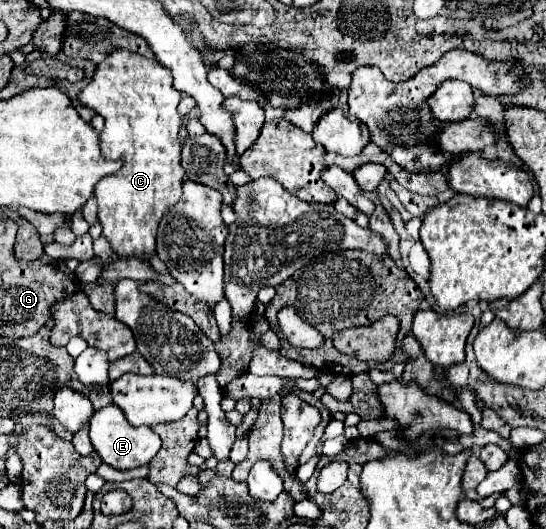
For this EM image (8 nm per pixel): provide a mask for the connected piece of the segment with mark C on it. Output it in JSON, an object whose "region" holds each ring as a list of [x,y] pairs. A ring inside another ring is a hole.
{"region":[[[113,51],[103,63],[97,65],[93,81],[81,91],[79,99],[83,105],[95,109],[103,119],[105,127],[99,135],[101,153],[105,159],[123,161],[123,167],[115,175],[107,175],[95,187],[95,199],[99,205],[99,223],[103,225],[103,235],[111,243],[111,249],[119,257],[141,257],[145,253],[155,253],[155,235],[163,213],[181,199],[181,185],[185,179],[185,169],[181,167],[181,141],[179,125],[181,117],[177,113],[181,93],[173,87],[169,71],[143,55],[133,55],[131,51]]]}

